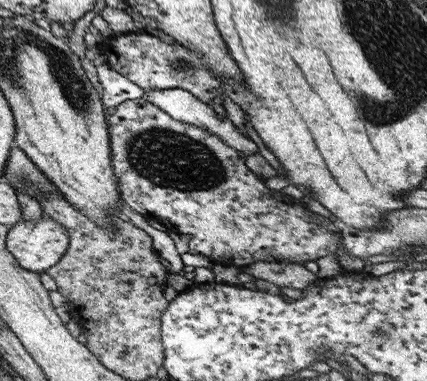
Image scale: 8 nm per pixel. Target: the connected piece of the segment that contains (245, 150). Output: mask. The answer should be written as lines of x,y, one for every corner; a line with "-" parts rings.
167,88
164,90
143,90
144,100
157,106
162,112
165,112
173,118
178,120
178,122
185,122
186,124
193,124
196,127
206,129
210,133
215,133
216,136
232,149
236,149
238,154
245,157
247,154
252,154
258,152
255,144
246,137
246,135
241,134
234,126
231,124
230,120
224,116
218,116
215,114
214,110
210,107
209,103
202,102
198,100
192,93
182,90
180,88

